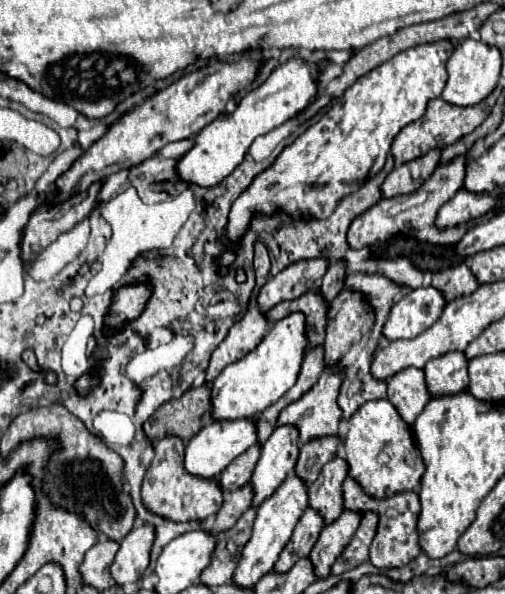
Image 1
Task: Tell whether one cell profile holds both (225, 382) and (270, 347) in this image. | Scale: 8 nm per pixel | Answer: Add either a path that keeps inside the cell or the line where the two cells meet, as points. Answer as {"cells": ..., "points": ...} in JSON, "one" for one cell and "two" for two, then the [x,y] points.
{"cells":"one","points":[[270,363]]}

